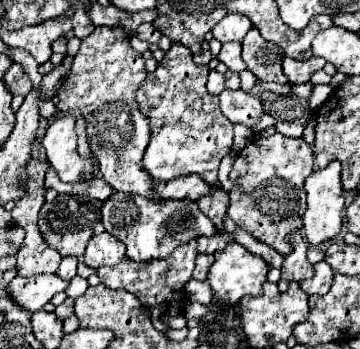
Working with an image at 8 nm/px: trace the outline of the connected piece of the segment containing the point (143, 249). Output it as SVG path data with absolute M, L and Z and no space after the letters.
M114 192L102 206L102 224L106 232L116 236L126 246L126 256L138 262L156 260L170 256L178 246L206 236L214 238L220 234L216 226L200 212L194 200L162 200L154 202L144 196Z

